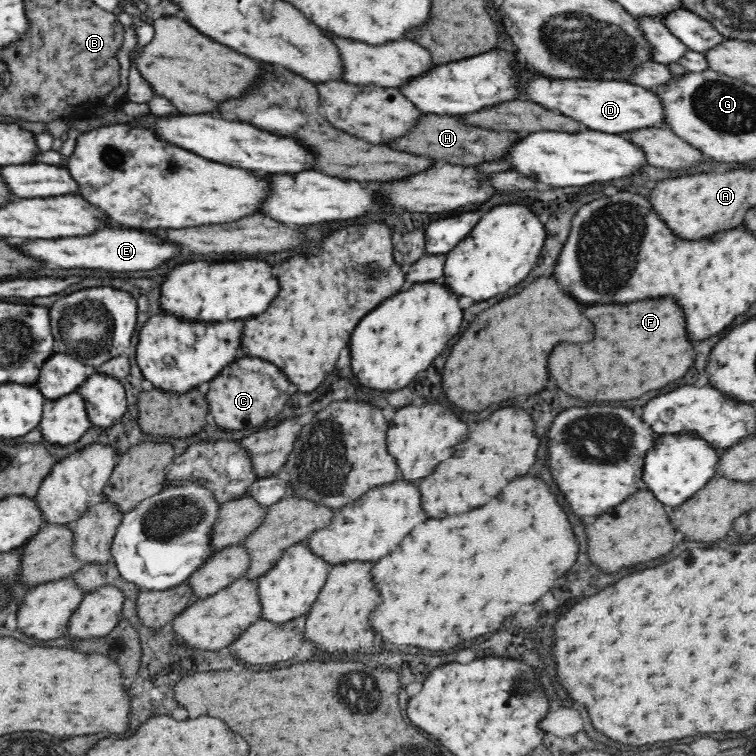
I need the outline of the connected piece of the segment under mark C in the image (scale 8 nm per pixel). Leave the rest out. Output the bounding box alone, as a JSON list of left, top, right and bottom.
[206,356,288,430]

